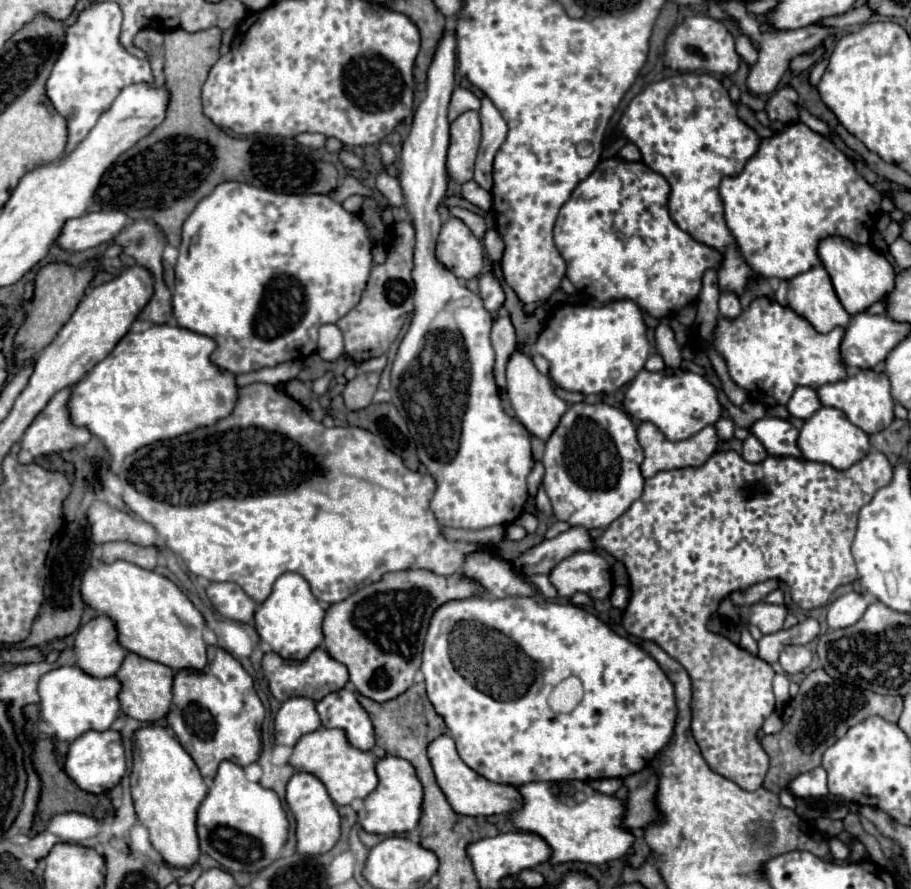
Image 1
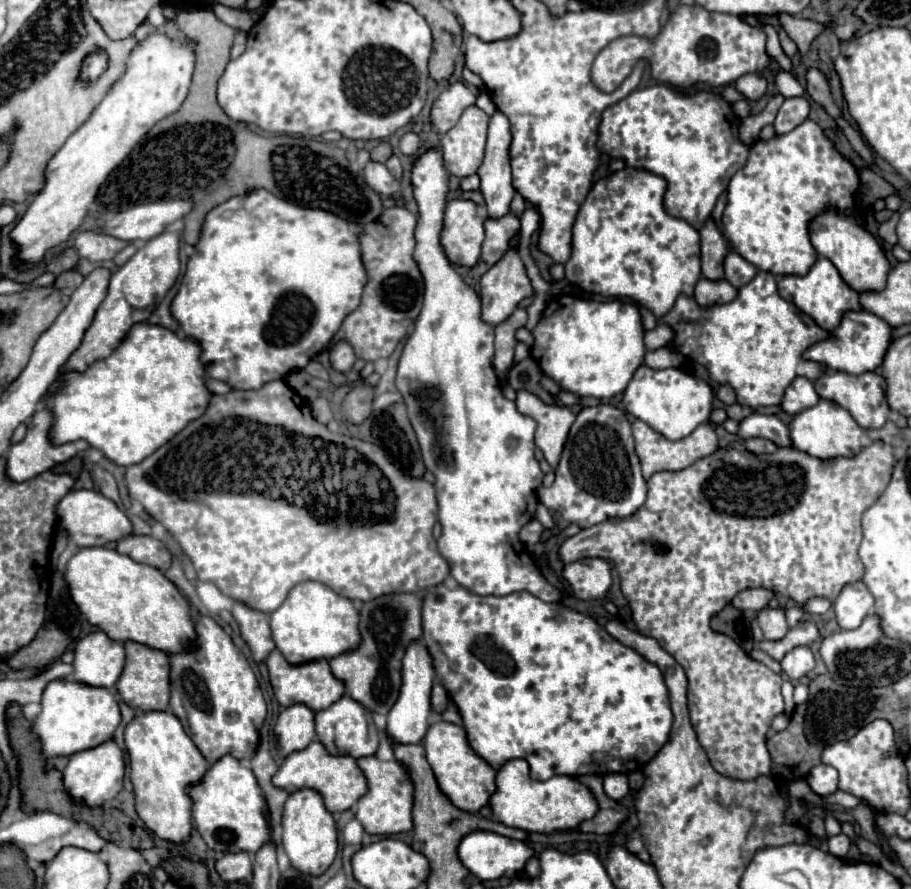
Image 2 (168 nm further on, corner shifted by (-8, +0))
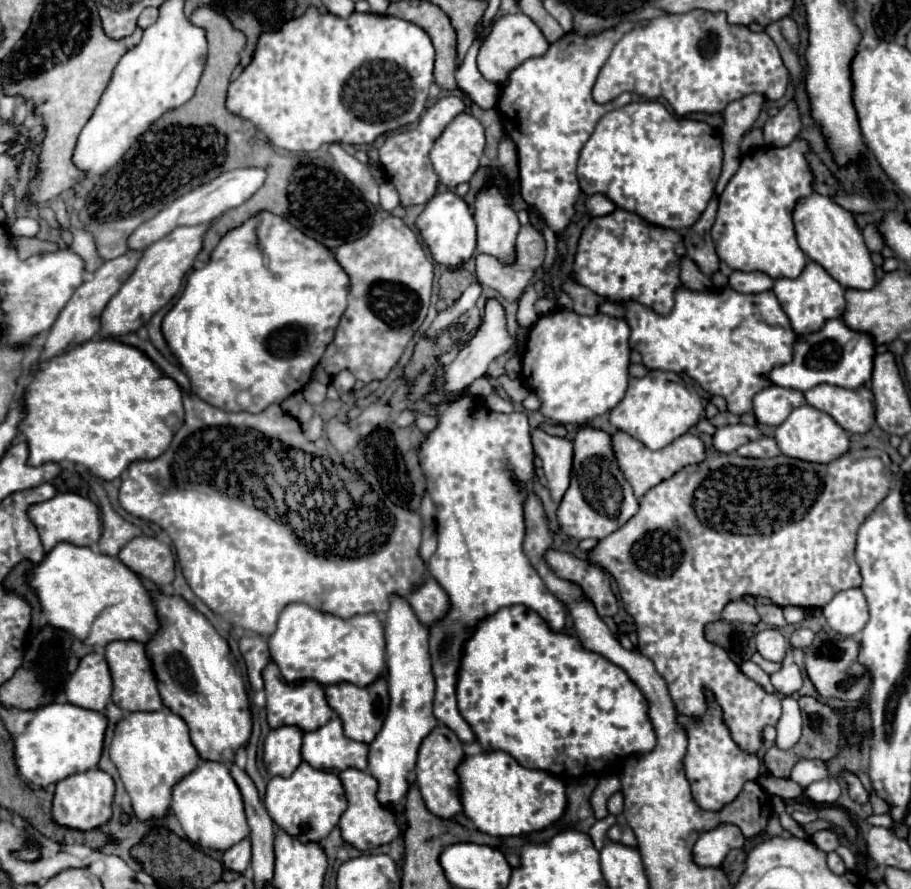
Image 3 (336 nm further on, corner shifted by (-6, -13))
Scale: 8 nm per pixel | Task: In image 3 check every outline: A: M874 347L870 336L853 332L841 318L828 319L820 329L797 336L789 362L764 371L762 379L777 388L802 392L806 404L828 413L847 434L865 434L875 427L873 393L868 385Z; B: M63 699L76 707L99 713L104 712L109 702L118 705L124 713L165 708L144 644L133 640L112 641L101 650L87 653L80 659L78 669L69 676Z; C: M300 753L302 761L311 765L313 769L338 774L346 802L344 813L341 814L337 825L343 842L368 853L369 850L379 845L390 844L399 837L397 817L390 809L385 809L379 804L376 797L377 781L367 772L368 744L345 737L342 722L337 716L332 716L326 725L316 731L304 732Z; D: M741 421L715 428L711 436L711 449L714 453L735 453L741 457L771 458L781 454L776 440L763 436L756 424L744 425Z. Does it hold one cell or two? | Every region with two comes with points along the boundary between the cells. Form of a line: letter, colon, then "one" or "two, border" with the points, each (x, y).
A: two, border (867, 385), (846, 388), (834, 384), (821, 383), (802, 393)
B: two, border (101, 650), (111, 676), (111, 701)
C: two, border (366, 771), (349, 767), (337, 773)
D: two, border (763, 436), (745, 441), (733, 452)

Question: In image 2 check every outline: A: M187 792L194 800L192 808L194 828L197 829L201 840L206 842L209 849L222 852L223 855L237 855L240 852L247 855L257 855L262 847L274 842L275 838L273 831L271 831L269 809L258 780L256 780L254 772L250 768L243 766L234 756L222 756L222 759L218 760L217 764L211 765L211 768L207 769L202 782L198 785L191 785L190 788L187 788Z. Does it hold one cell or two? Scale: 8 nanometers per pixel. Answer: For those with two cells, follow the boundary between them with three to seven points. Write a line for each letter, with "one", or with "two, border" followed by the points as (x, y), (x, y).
A: one

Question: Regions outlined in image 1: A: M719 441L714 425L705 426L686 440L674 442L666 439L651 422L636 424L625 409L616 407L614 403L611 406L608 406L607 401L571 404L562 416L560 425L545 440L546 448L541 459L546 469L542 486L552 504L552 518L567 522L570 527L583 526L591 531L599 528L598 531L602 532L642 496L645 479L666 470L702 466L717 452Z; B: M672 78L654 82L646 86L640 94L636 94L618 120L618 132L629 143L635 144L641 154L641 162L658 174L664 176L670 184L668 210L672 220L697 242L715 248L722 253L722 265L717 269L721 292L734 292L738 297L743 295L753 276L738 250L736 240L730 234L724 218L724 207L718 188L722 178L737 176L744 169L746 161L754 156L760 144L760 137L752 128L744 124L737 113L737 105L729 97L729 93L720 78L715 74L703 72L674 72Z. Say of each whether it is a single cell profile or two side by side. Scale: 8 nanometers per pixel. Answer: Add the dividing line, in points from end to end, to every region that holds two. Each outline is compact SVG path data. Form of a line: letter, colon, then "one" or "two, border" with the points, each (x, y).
A: two, border (636, 424), (635, 436), (643, 453), (639, 470), (644, 479)
B: one

